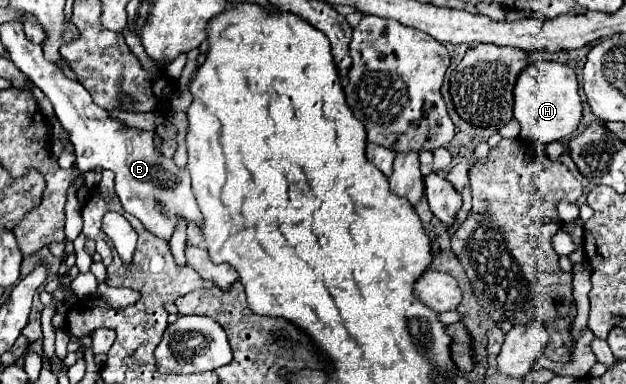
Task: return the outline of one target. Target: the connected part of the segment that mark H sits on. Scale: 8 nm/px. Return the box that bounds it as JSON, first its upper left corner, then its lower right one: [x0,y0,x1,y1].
[513,61,581,143]

